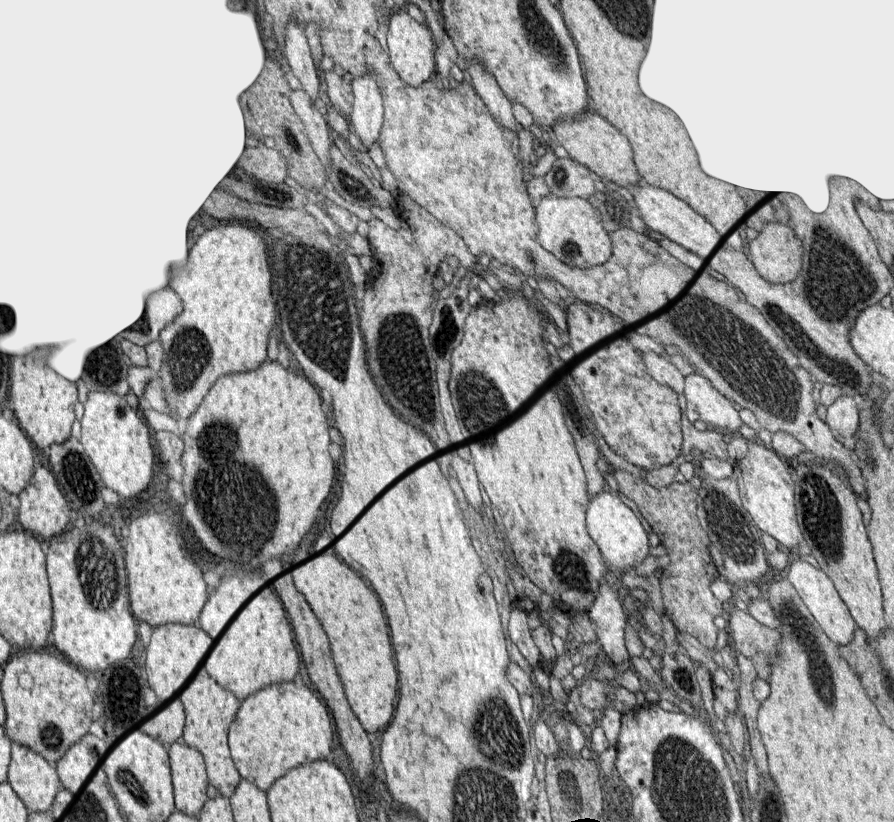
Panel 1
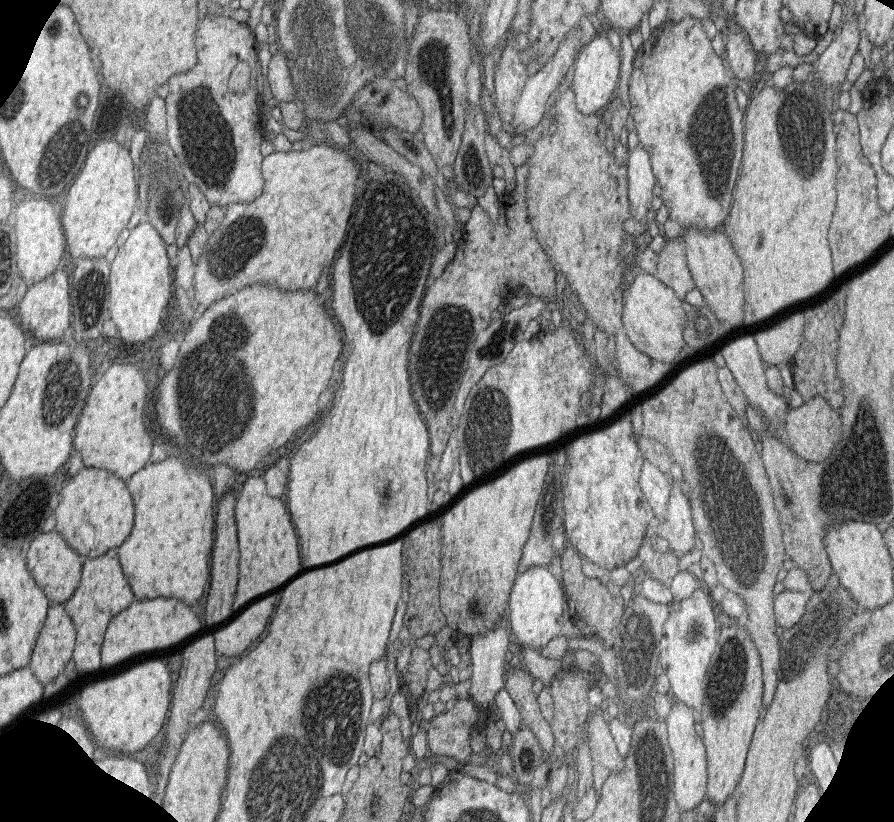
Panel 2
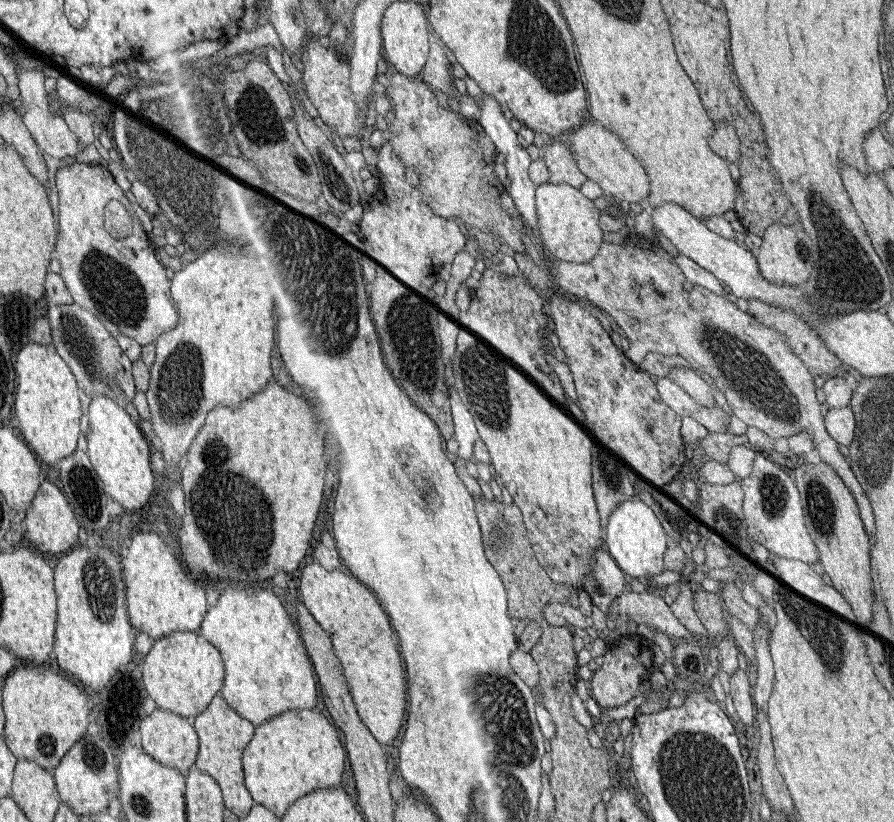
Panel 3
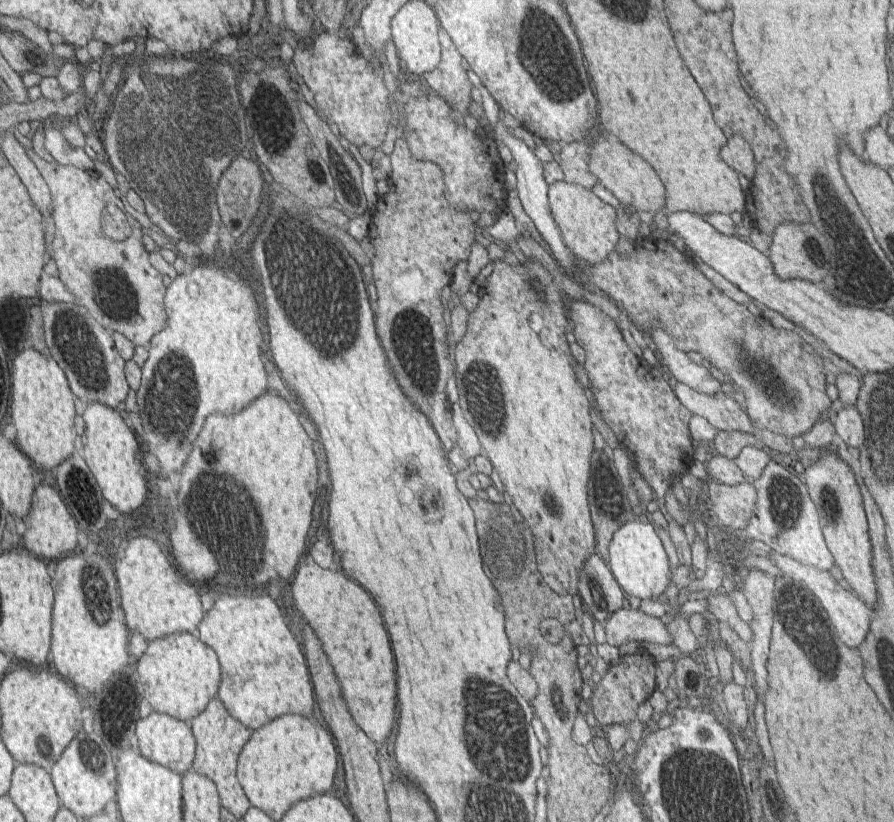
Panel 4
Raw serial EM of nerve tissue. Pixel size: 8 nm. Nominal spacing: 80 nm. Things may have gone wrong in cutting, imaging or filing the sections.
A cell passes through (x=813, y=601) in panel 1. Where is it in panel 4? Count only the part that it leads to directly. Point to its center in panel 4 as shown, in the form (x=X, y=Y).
(x=851, y=617)

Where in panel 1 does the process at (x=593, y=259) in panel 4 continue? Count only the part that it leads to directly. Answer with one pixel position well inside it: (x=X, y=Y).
(x=572, y=230)

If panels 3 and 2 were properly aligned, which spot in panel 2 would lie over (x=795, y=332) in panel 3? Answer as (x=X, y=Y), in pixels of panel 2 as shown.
(x=795, y=504)

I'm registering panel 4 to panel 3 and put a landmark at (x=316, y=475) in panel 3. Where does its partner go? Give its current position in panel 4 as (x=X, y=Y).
(x=311, y=471)

